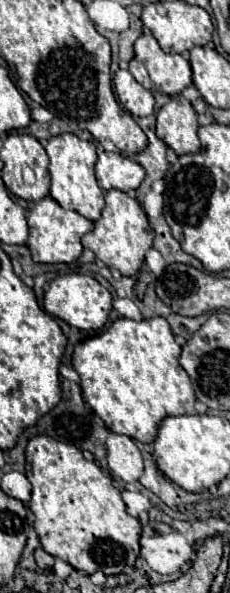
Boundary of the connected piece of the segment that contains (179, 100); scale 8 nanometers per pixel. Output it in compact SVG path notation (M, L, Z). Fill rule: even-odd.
M172 96L158 112L156 136L164 140L178 156L194 154L200 150L200 140L196 136L198 122L192 104L184 96Z

